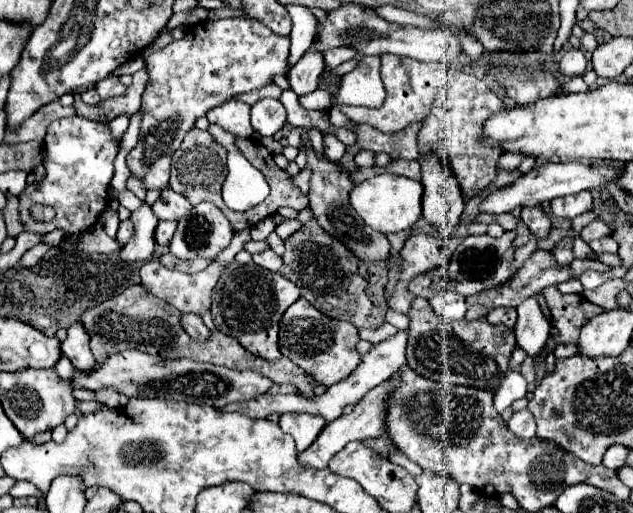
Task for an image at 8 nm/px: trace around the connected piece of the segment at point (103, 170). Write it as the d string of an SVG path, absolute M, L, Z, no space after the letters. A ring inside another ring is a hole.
M71 116L53 120L49 124L45 150L45 180L39 186L27 186L19 194L21 222L29 232L51 232L55 228L63 228L67 232L67 240L75 242L81 232L95 224L97 216L109 204L109 182L115 174L113 160L119 152L119 144L105 122ZM35 204L51 206L55 210L55 218L49 222L37 222L31 216L31 206Z

